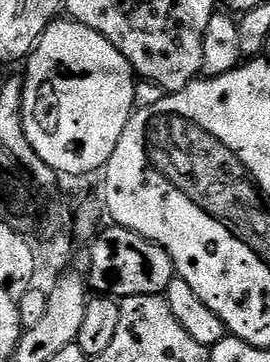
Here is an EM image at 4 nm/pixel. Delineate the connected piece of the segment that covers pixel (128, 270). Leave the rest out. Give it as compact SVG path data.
M112 225L110 229L104 229L90 247L90 289L96 295L116 300L146 294L162 295L177 276L169 252L165 252L165 248L161 248L156 242L151 242L123 226Z

